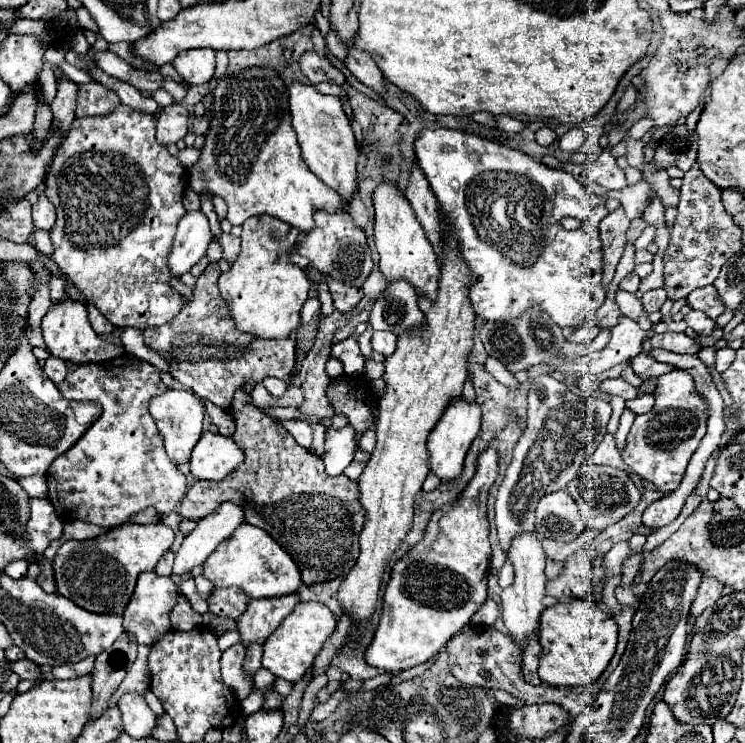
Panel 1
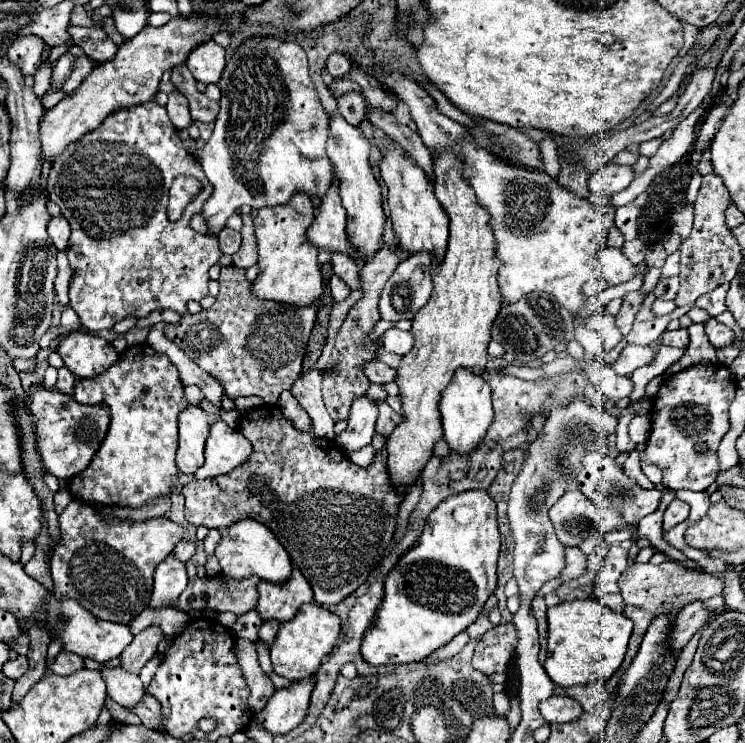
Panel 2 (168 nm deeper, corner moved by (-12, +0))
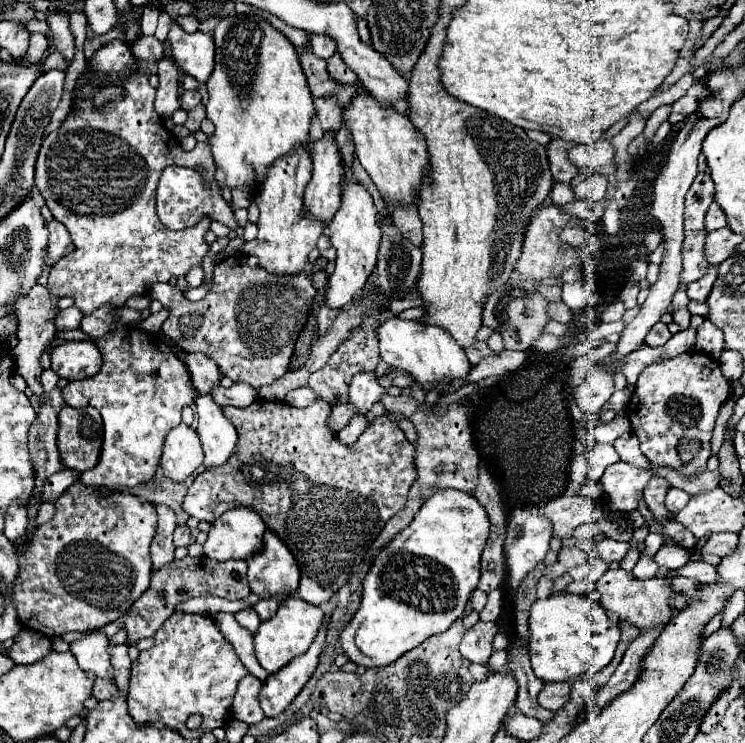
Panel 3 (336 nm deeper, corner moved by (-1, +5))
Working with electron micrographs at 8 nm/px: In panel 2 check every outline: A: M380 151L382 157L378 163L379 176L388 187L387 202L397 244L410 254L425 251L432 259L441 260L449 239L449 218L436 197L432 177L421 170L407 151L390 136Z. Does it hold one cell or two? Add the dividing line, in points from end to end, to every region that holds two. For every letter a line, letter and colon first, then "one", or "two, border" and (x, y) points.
A: one

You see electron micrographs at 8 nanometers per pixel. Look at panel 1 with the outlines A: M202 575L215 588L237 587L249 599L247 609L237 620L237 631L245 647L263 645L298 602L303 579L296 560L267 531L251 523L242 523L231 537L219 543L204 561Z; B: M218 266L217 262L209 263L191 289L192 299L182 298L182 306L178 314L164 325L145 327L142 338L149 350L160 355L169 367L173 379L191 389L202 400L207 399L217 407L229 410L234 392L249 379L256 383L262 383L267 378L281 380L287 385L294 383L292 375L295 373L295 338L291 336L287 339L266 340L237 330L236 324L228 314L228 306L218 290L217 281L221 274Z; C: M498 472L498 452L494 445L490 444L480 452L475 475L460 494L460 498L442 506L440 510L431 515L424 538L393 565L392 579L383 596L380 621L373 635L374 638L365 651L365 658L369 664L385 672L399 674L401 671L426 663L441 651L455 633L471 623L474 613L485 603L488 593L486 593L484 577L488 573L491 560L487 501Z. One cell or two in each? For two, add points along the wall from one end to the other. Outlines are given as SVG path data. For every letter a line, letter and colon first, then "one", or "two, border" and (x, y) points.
A: two, border (298, 594), (284, 594), (278, 597), (263, 597), (249, 600)
B: one
C: one

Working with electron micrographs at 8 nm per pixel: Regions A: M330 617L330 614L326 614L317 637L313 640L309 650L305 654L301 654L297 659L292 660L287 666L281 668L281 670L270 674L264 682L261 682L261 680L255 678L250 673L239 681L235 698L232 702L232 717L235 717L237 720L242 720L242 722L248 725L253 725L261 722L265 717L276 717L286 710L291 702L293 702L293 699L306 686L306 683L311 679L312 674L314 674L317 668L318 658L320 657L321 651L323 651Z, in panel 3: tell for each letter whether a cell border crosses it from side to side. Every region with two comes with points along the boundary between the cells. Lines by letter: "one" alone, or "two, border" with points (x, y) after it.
A: two, border (262, 682), (257, 698), (259, 707), (265, 716)

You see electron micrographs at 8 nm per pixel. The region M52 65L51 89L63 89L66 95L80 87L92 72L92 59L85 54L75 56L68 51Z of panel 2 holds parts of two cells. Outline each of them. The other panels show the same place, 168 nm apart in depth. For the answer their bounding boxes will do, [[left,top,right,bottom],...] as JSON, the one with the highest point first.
[[52,51,75,90],[62,54,93,95]]

